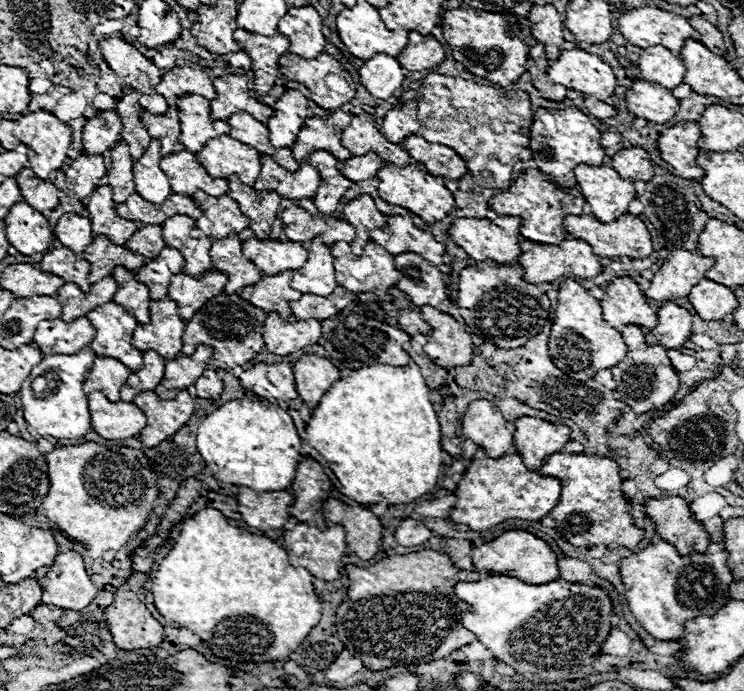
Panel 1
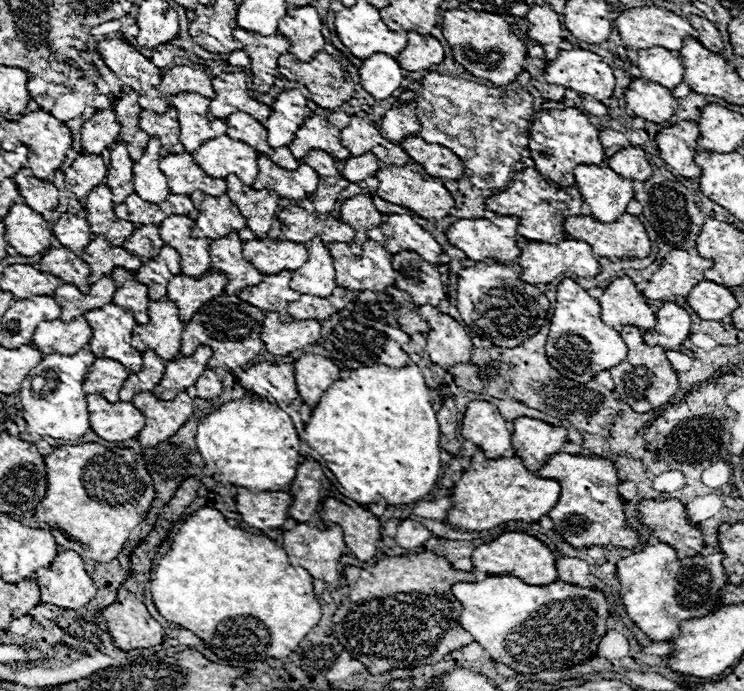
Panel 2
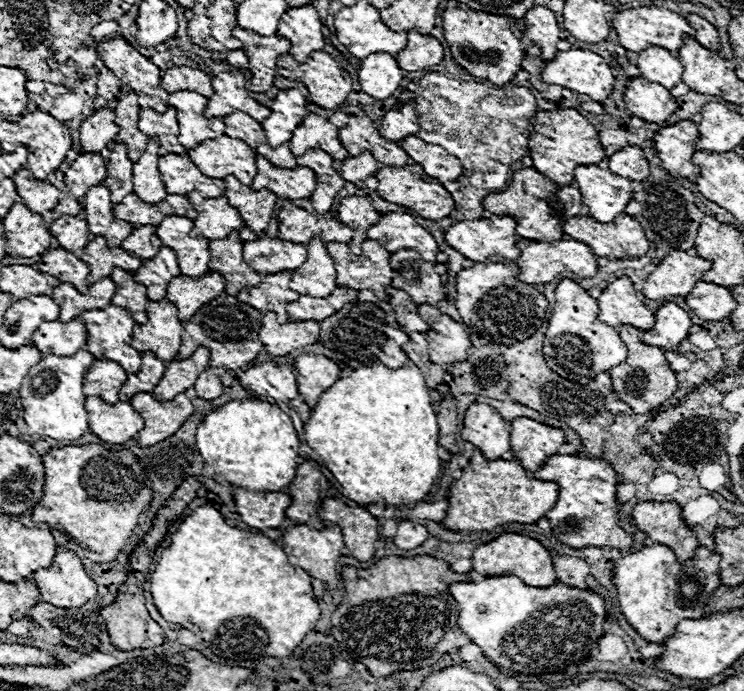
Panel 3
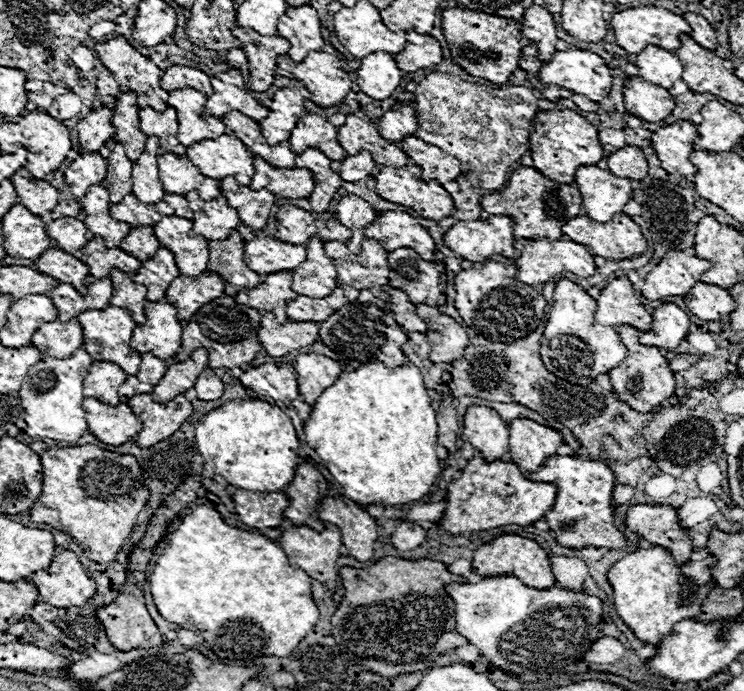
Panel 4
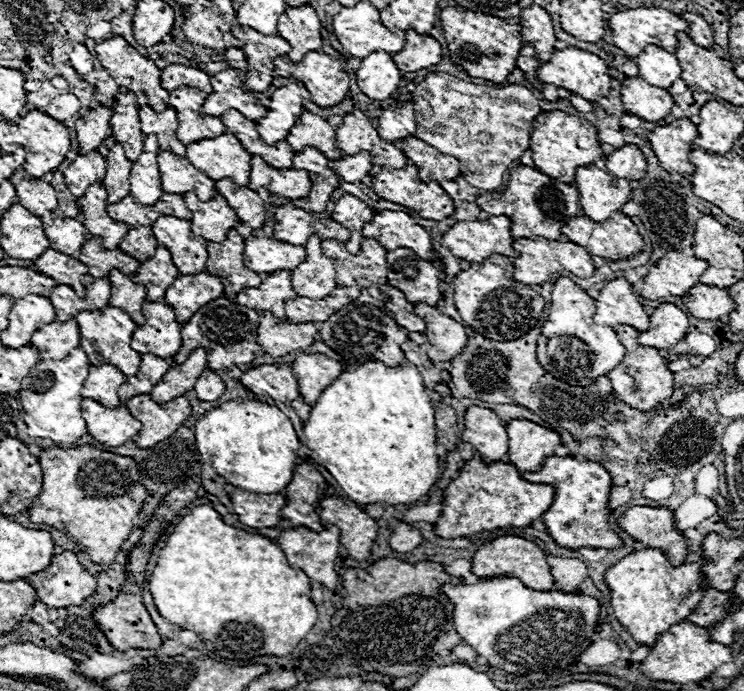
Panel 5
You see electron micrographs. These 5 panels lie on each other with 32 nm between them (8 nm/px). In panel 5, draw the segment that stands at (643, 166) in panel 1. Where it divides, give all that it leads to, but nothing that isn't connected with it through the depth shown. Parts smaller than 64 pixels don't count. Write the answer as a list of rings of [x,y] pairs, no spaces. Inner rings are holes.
[[[626,144],[606,158],[606,170],[612,172],[612,176],[624,176],[626,180],[640,180],[646,176],[646,160],[638,146]]]

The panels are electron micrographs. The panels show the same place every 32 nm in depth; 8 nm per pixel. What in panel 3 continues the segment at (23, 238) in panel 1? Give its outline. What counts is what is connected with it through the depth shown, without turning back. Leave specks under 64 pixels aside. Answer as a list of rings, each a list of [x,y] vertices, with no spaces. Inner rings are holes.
[[[14,204],[2,222],[6,244],[16,252],[16,256],[32,258],[50,248],[52,236],[48,232],[48,224],[40,214],[24,208],[24,204]]]

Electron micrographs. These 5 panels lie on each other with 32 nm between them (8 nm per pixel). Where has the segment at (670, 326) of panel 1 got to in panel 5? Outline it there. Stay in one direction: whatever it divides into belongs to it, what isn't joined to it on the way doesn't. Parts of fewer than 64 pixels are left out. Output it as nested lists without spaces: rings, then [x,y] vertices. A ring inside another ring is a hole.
[[[660,304],[650,316],[650,328],[640,332],[638,344],[658,350],[672,350],[684,340],[688,330],[688,316],[676,304]]]

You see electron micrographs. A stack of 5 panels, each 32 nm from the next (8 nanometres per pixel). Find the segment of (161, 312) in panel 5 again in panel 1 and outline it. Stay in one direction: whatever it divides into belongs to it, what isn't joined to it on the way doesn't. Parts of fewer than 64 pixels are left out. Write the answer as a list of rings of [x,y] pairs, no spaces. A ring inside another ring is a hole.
[[[152,300],[150,322],[138,324],[132,336],[132,346],[144,350],[156,350],[164,360],[176,358],[182,350],[184,320],[178,316],[178,304],[174,300]]]

